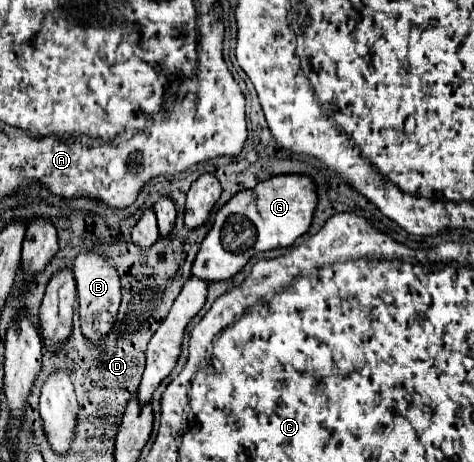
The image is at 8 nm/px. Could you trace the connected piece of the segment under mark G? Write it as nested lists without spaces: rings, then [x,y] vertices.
[[[281,174],[259,182],[251,190],[237,192],[223,208],[217,210],[215,224],[201,242],[201,250],[193,262],[193,276],[205,282],[221,282],[233,278],[257,252],[291,246],[303,236],[317,206],[317,184],[305,174]]]

